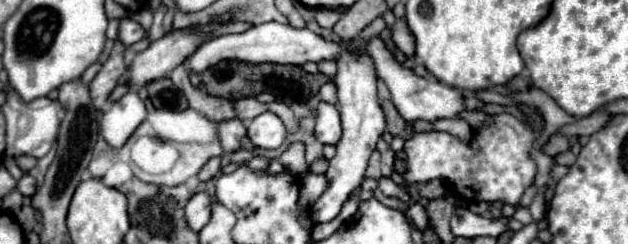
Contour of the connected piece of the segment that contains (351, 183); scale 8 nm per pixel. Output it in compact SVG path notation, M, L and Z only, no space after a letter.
M376 18L356 38L350 38L350 40L334 38L342 46L342 50L340 50L340 54L336 58L338 74L336 74L334 82L338 86L338 112L342 116L344 136L336 144L336 156L330 160L330 166L326 170L326 178L330 182L328 190L312 206L312 222L316 222L316 224L318 222L330 222L330 220L334 220L340 214L340 208L346 202L348 194L362 184L364 172L366 172L366 166L368 166L368 158L370 158L370 154L376 148L376 140L386 130L384 114L382 114L382 108L380 108L378 96L376 96L376 68L374 68L374 60L366 52L368 42L372 38L380 36L380 32L384 28L386 28L384 20Z

